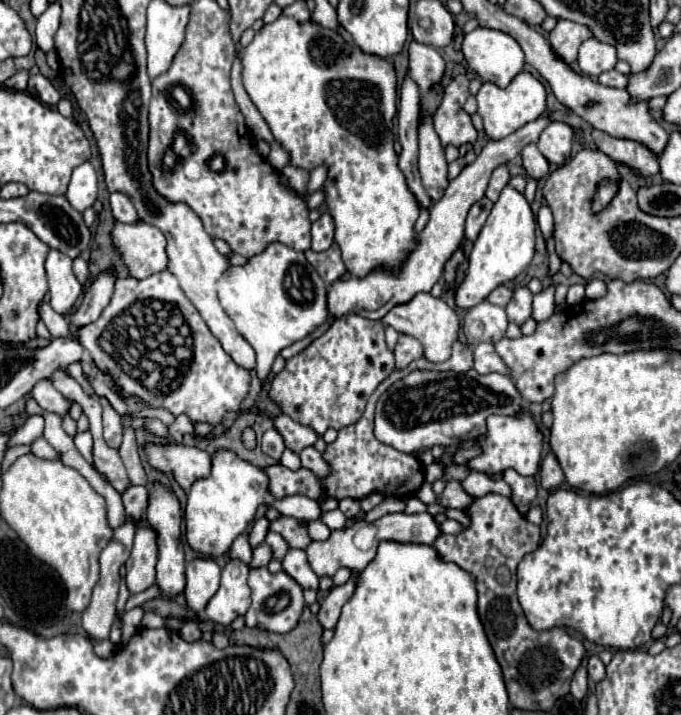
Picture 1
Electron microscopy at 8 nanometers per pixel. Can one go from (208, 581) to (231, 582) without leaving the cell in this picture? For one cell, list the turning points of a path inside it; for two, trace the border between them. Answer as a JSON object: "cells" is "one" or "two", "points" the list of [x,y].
{"cells":"two","points":[[203,614],[208,601],[212,599],[219,589],[221,569]]}

